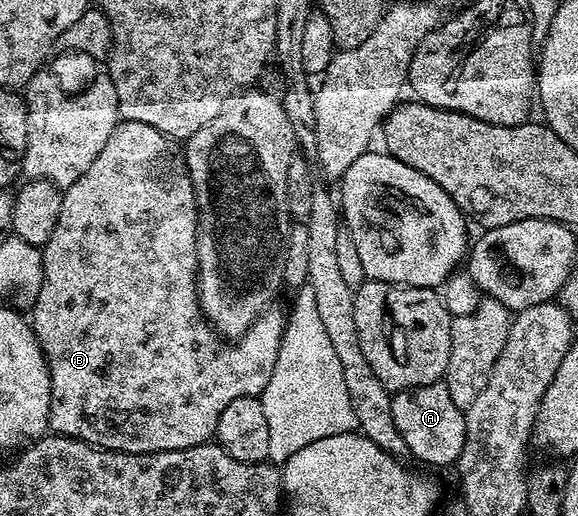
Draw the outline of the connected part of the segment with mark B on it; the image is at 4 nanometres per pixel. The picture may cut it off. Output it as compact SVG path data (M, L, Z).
M125 119L117 122L114 133L110 133L110 141L106 141L102 153L94 157L94 165L90 165L90 169L86 169L86 173L82 173L82 177L78 177L74 185L63 188L63 193L58 225L54 225L54 233L50 233L42 248L42 289L38 289L38 297L30 308L32 332L46 357L50 373L49 428L55 434L81 439L92 447L102 447L105 451L125 451L131 455L190 449L199 443L209 442L215 436L222 409L226 409L230 401L238 401L238 397L251 395L259 397L264 394L266 385L270 385L274 361L278 361L278 349L284 336L285 312L279 311L276 305L269 306L268 310L263 311L254 321L254 325L250 325L248 332L235 341L225 341L205 319L203 311L200 310L200 298L196 295L196 194L184 160L184 147L158 129L142 125L142 121Z

